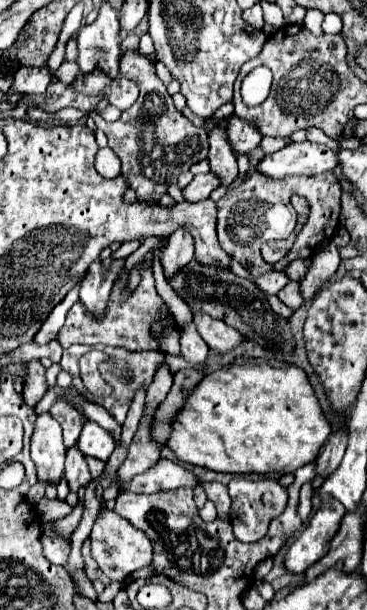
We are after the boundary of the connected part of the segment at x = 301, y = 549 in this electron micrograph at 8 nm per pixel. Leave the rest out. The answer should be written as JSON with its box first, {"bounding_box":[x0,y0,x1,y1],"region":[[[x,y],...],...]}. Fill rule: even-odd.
{"bounding_box":[284,499,344,575],"region":[[[336,499],[324,501],[320,509],[308,519],[304,531],[292,539],[284,557],[284,569],[298,575],[320,561],[328,553],[330,541],[336,535],[344,513],[344,505],[340,505]]]}

